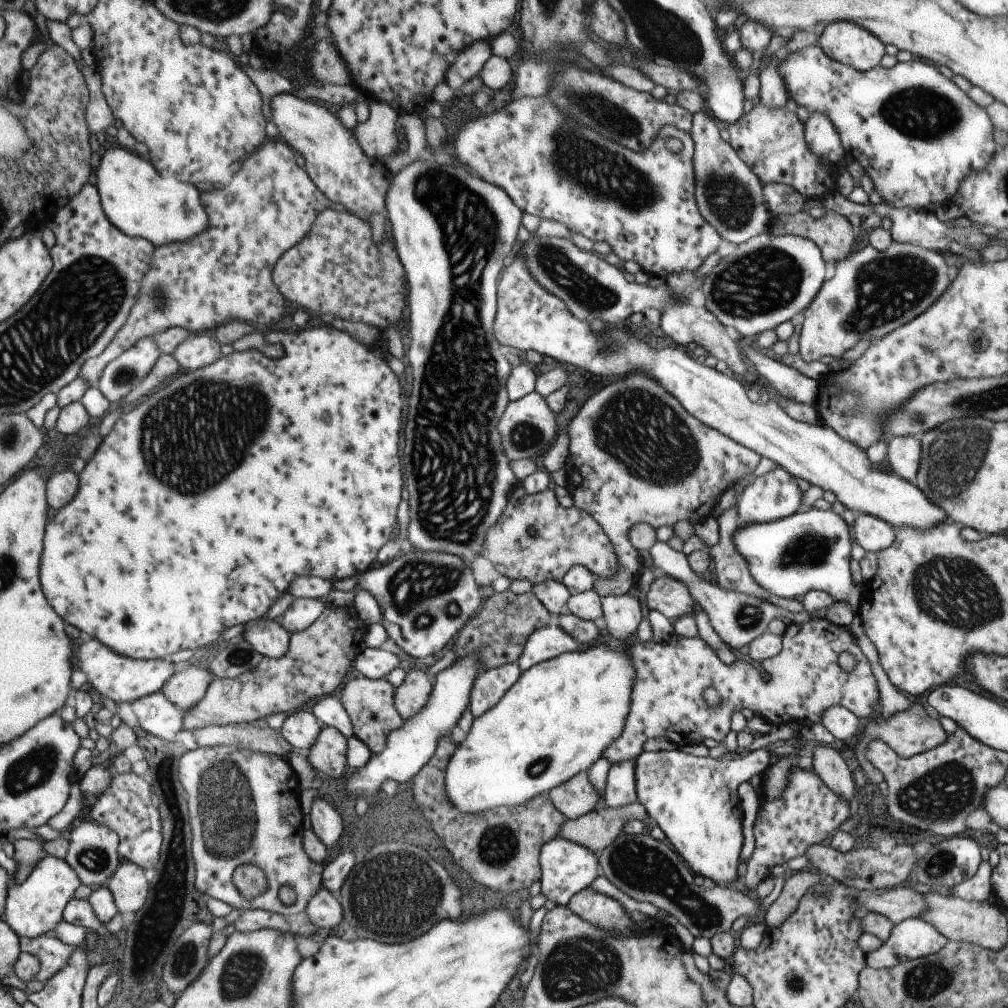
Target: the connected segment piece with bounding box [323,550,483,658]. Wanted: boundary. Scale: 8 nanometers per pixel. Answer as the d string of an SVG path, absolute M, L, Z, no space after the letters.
M419 550L393 557L377 570L368 569L361 574L353 593L329 591L323 599L324 608L351 605L358 590L369 591L377 601L386 638L415 658L443 651L483 599L469 564L453 554Z

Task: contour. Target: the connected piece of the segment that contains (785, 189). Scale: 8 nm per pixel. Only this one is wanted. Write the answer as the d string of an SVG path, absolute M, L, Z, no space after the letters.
M783 183L761 184L762 197L770 214L774 217L778 214L795 214L802 210L803 198L793 187Z

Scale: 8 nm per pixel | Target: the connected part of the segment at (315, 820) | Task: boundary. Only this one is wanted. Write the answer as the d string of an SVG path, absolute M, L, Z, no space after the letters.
M321 795L313 798L308 812L311 824L311 830L315 836L321 840L326 847L331 847L339 840L341 836L341 816L339 812Z

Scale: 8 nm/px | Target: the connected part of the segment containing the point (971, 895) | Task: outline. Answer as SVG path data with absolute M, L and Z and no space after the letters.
M981 860L973 876L950 888L952 896L968 901L987 902L992 894L989 882L990 871L988 861Z

